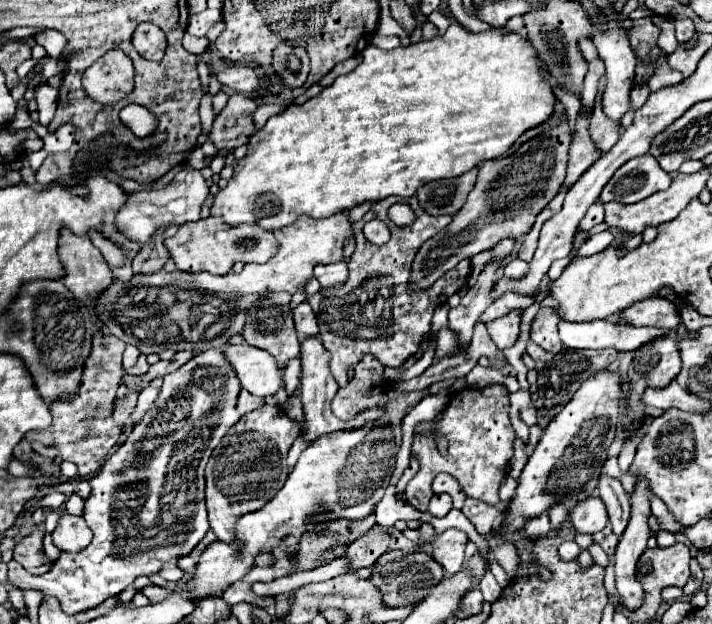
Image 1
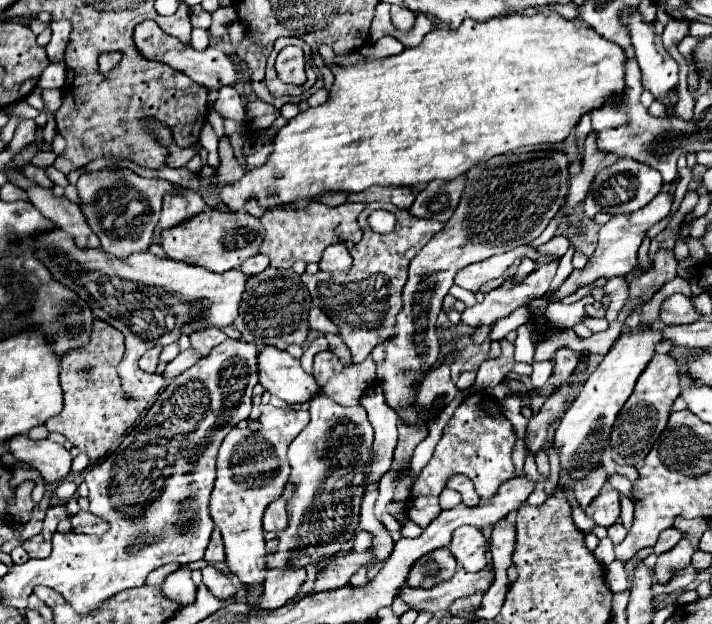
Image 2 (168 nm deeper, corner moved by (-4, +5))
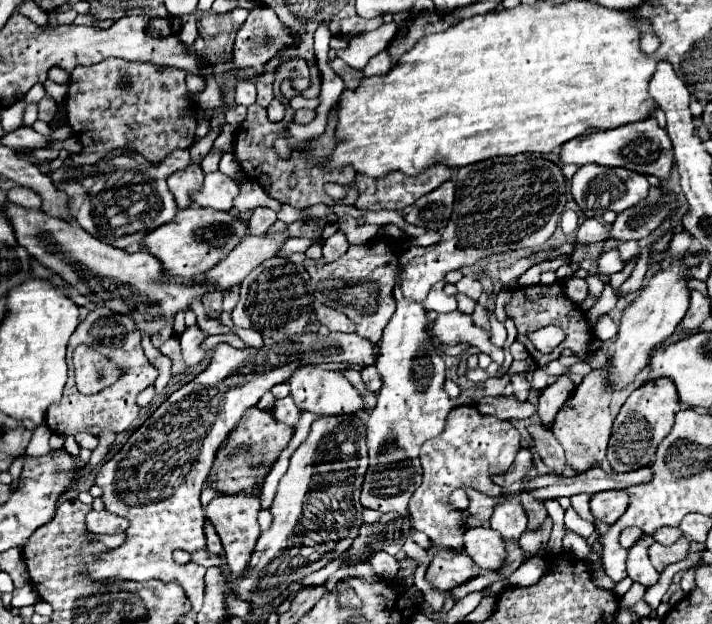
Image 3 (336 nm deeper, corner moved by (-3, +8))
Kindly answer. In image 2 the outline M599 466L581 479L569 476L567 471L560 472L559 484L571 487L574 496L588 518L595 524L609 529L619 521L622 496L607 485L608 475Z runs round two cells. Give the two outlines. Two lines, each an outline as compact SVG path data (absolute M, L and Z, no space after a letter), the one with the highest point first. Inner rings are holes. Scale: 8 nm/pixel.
M600 465L581 479L571 477L567 471L563 470L560 472L559 484L571 487L574 496L576 496L576 499L579 501L580 507L586 509L586 506L599 495L601 489L607 486L608 475L603 469L603 466Z
M604 486L590 502L584 512L588 518L592 518L595 524L609 529L611 525L619 521L622 496L610 486Z

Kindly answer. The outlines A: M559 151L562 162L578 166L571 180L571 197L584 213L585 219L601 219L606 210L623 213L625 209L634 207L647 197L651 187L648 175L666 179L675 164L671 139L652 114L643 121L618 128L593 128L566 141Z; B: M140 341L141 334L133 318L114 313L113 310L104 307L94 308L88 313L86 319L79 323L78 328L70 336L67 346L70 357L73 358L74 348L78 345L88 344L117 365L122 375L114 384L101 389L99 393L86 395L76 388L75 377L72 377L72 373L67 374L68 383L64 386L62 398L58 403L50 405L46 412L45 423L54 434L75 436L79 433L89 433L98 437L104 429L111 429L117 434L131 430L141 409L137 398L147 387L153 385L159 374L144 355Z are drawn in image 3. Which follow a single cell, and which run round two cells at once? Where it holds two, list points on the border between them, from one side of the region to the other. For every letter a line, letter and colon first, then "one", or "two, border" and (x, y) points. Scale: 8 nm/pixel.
A: two, border (578, 167), (581, 164), (597, 163), (607, 167), (629, 168), (647, 176)
B: one

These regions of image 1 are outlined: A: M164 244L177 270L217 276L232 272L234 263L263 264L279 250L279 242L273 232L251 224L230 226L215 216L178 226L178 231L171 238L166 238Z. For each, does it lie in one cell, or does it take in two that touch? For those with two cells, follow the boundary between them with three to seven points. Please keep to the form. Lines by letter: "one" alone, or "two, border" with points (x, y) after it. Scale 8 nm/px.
A: one

